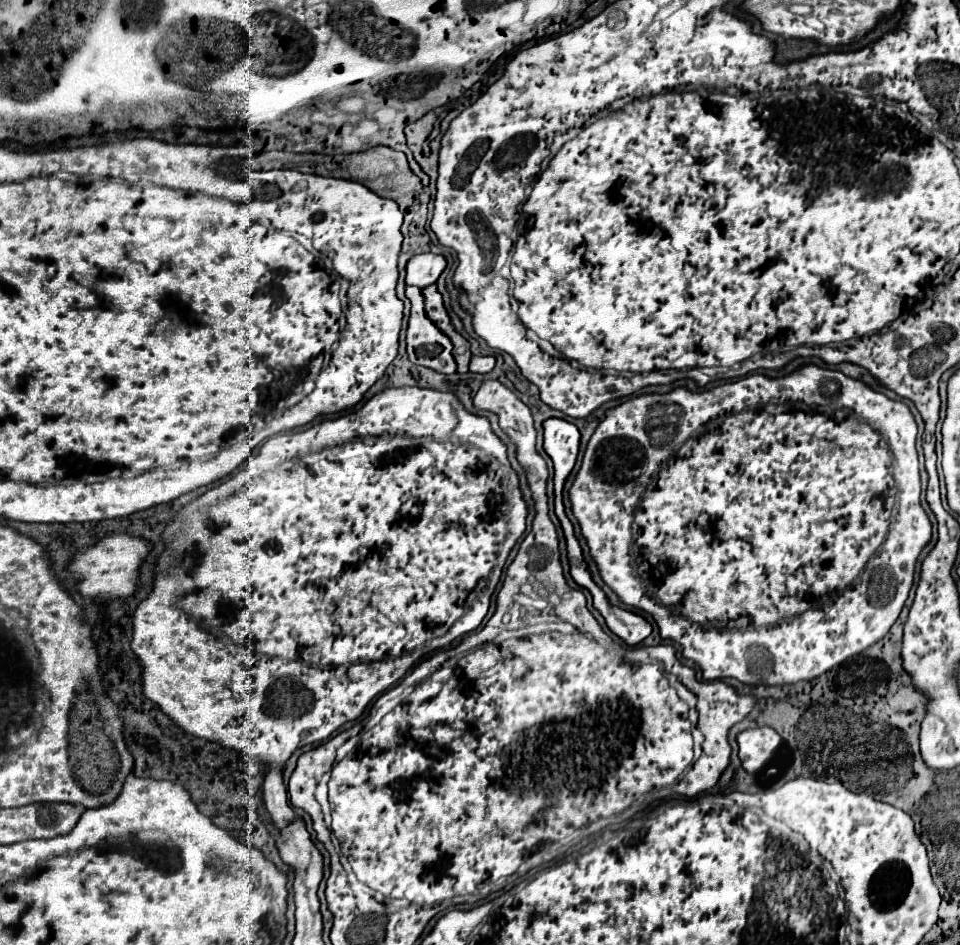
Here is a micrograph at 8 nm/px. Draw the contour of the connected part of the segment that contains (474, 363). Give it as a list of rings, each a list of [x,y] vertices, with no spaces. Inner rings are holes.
[[[473,356],[469,370],[471,372],[479,372],[479,374],[487,374],[495,368],[495,358],[493,356]]]

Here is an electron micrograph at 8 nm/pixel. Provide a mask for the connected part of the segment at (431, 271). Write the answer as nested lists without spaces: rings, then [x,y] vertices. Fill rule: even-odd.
[[[417,254],[407,262],[407,284],[427,288],[437,282],[445,266],[447,260],[441,254]]]

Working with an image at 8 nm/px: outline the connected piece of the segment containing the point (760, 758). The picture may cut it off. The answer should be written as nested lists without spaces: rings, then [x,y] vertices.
[[[769,726],[751,728],[737,736],[739,758],[747,772],[757,772],[775,752],[775,730]]]

